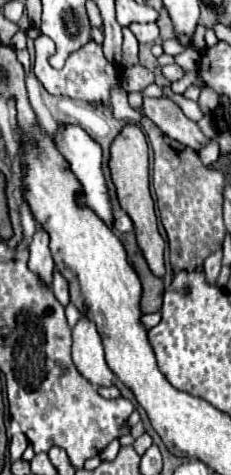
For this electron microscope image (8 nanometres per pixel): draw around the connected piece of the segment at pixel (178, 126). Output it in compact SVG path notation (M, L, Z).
M144 97L142 107L138 111L146 115L164 135L172 137L174 141L180 141L182 145L196 149L196 153L210 143L210 139L204 137L198 125L186 119L182 109L168 97L158 97L158 99Z

